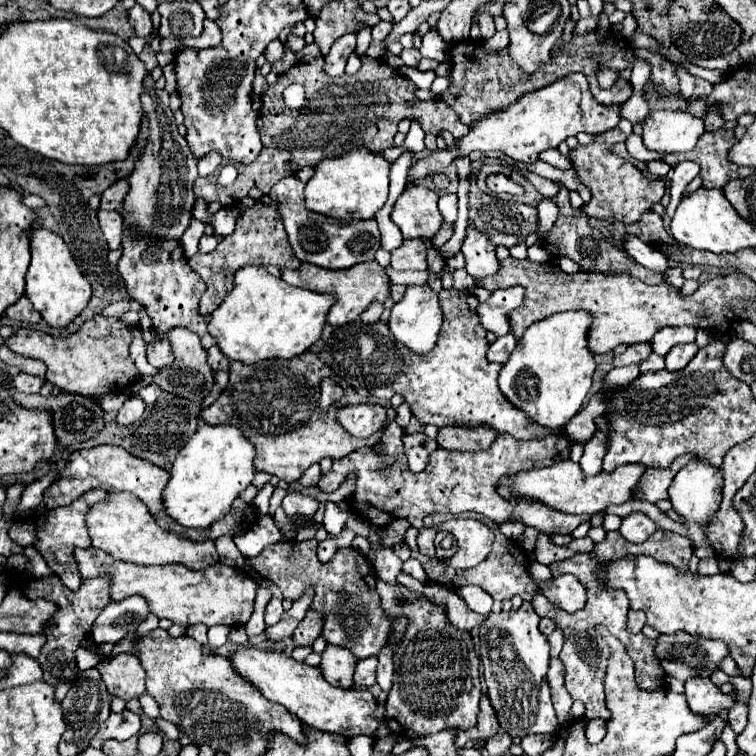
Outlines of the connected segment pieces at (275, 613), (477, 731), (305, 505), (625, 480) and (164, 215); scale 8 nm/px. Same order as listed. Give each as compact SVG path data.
M263 578L259 584L271 588L271 592L273 592L273 596L269 600L269 604L267 604L267 612L265 612L265 622L267 622L267 626L273 626L273 624L277 624L277 622L281 620L281 616L283 615L283 594L279 592L279 588L277 588L275 584L271 584L271 582L265 580L265 578Z
M483 696L481 698L481 712L479 712L479 718L477 718L477 726L473 726L469 730L461 730L459 736L455 738L455 744L459 748L463 748L469 740L487 740L497 732L497 728L499 728L499 724L495 720L495 710L491 708L487 696Z
M287 494L283 498L283 510L287 516L303 516L303 518L313 518L313 514L319 508L319 502L315 498L303 496L303 494Z
M565 460L565 462L557 462L551 468L539 468L539 470L525 470L519 472L515 476L505 476L499 482L499 496L503 498L531 498L537 500L553 510L565 512L565 514L585 514L585 516L593 516L595 512L605 510L611 504L623 504L631 500L631 488L639 482L646 466L639 464L627 464L623 468L617 468L613 474L597 474L597 476L583 476L579 464Z
M151 74L145 76L145 92L141 96L143 114L149 120L147 146L139 154L133 174L129 176L129 194L123 202L125 226L139 232L155 232L155 236L181 240L191 220L191 204L195 204L193 182L197 178L197 160L191 156L187 140L177 132L173 112L169 108L169 94L155 88Z

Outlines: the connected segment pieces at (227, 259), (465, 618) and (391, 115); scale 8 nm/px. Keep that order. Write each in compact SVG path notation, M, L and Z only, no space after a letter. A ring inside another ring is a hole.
M263 196L261 200L255 202L253 208L249 208L247 212L243 212L237 220L235 232L231 236L225 236L219 246L209 252L209 254L195 254L189 260L189 266L203 278L203 282L207 284L205 294L201 296L201 304L199 304L199 312L203 314L211 314L221 302L223 296L227 296L233 288L233 274L247 266L247 264L275 264L275 266L283 266L283 268L299 268L299 260L295 260L295 254L291 252L285 228L283 228L283 220L281 220L281 212L277 208L277 202L269 196Z
M405 572L397 574L397 582L415 590L415 592L423 592L423 596L437 600L437 604L443 604L447 608L447 618L457 628L473 630L475 626L479 626L487 620L487 616L481 616L481 614L475 614L473 610L469 610L467 604L453 592L453 588L447 588L447 586L441 586L441 584L435 584L435 582L433 584L423 584L423 582L411 578Z
M317 56L311 62L299 62L293 68L287 70L287 74L281 74L275 86L269 86L265 96L261 96L261 140L263 140L263 152L259 154L259 160L255 164L235 164L239 170L237 180L231 184L231 202L237 202L247 196L247 192L257 186L263 194L269 194L273 184L277 184L283 176L289 176L293 172L299 172L305 166L317 166L325 158L337 158L347 154L347 148L367 148L369 152L383 152L385 148L393 146L393 136L397 134L397 124L403 118L415 118L421 122L425 132L439 134L441 130L449 130L455 138L463 138L463 134L469 132L465 124L457 120L457 116L443 104L441 100L417 100L415 95L415 84L403 78L397 70L393 70L383 58L363 58L363 66L355 76L341 76L341 78L331 78L323 72L323 56ZM301 82L307 92L307 102L299 110L289 110L283 102L283 90L293 84Z

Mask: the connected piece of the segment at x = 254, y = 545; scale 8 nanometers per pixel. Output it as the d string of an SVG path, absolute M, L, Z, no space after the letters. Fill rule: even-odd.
M267 514L267 516L259 516L255 520L255 524L245 534L235 536L233 542L243 556L253 558L253 556L259 556L265 546L279 542L281 536L283 536L283 532L275 526L273 516Z

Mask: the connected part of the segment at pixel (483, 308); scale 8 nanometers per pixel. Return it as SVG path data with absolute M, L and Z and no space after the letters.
M515 286L515 288L507 288L507 290L495 290L487 302L481 302L477 306L477 316L481 320L481 326L489 332L493 332L495 336L503 336L509 332L509 320L507 320L507 312L511 312L513 308L519 308L519 304L523 302L523 288Z

